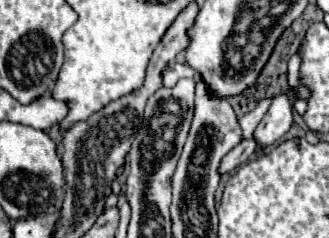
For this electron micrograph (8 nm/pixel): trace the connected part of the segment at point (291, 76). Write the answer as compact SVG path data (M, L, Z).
M296 50L288 60L288 84L290 86L296 86L298 74L300 74L300 50Z

